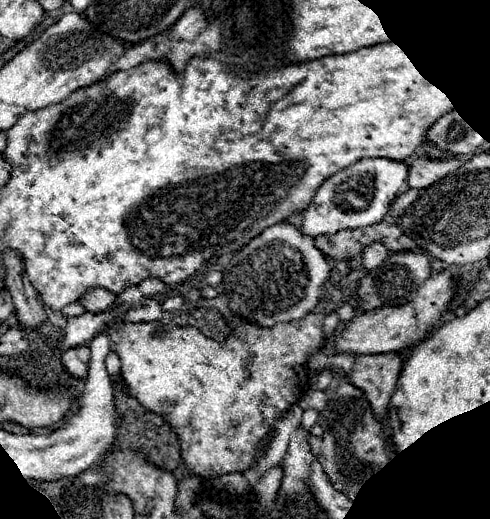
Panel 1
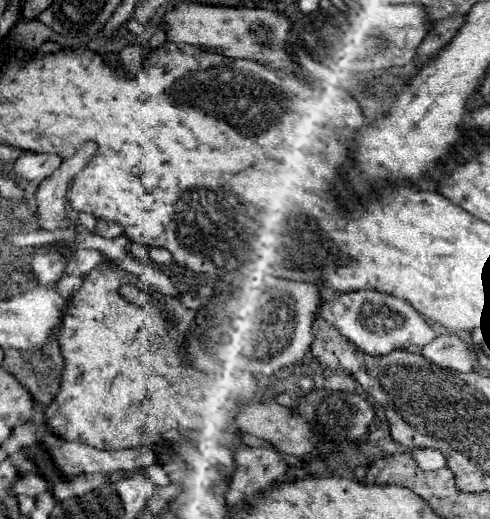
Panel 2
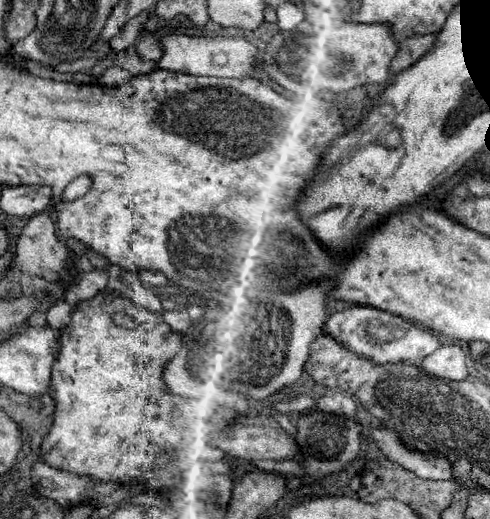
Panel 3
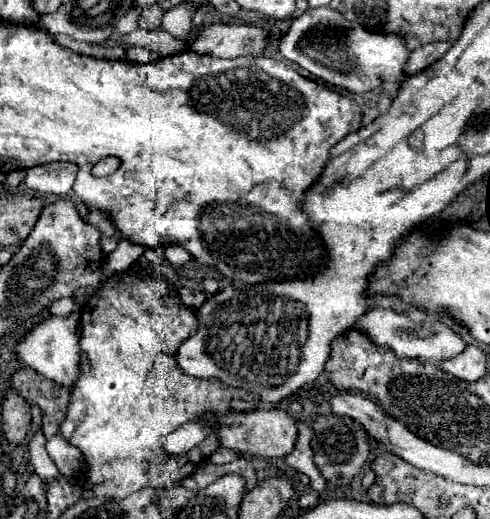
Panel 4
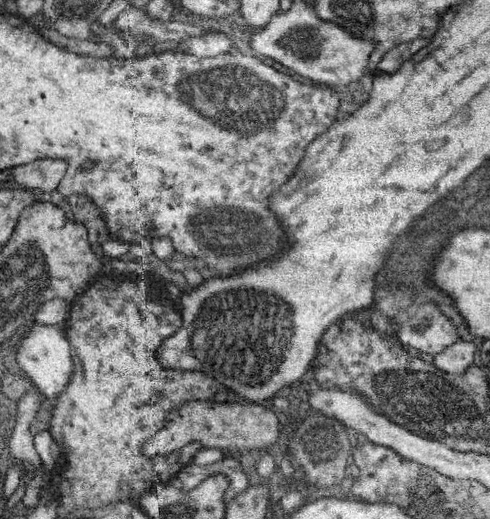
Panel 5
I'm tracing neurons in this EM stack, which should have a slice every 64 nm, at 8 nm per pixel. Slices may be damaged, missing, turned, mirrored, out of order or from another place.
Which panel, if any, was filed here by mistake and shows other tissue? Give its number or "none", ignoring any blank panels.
none

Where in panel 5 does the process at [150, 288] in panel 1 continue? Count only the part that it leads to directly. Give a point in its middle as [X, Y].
[163, 248]

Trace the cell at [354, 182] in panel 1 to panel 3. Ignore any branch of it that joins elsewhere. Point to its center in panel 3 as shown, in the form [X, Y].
[381, 338]

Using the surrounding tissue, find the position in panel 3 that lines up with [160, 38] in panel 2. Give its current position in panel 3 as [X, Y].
[142, 65]

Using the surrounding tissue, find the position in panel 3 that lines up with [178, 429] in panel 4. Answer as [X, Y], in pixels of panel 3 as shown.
[159, 449]

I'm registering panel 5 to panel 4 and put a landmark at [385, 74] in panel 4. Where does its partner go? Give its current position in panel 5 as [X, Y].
[368, 70]

